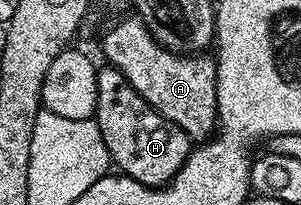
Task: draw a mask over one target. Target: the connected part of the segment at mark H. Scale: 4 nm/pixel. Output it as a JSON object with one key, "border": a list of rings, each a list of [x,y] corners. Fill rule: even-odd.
{"border":[[[103,65],[98,68],[97,77],[97,109],[93,116],[101,129],[101,137],[111,154],[112,164],[122,174],[127,175],[133,181],[141,181],[146,187],[166,187],[175,174],[185,165],[185,161],[193,150],[193,141],[173,121],[169,121],[157,109],[149,106],[131,85],[125,81],[125,77],[116,67]]]}

